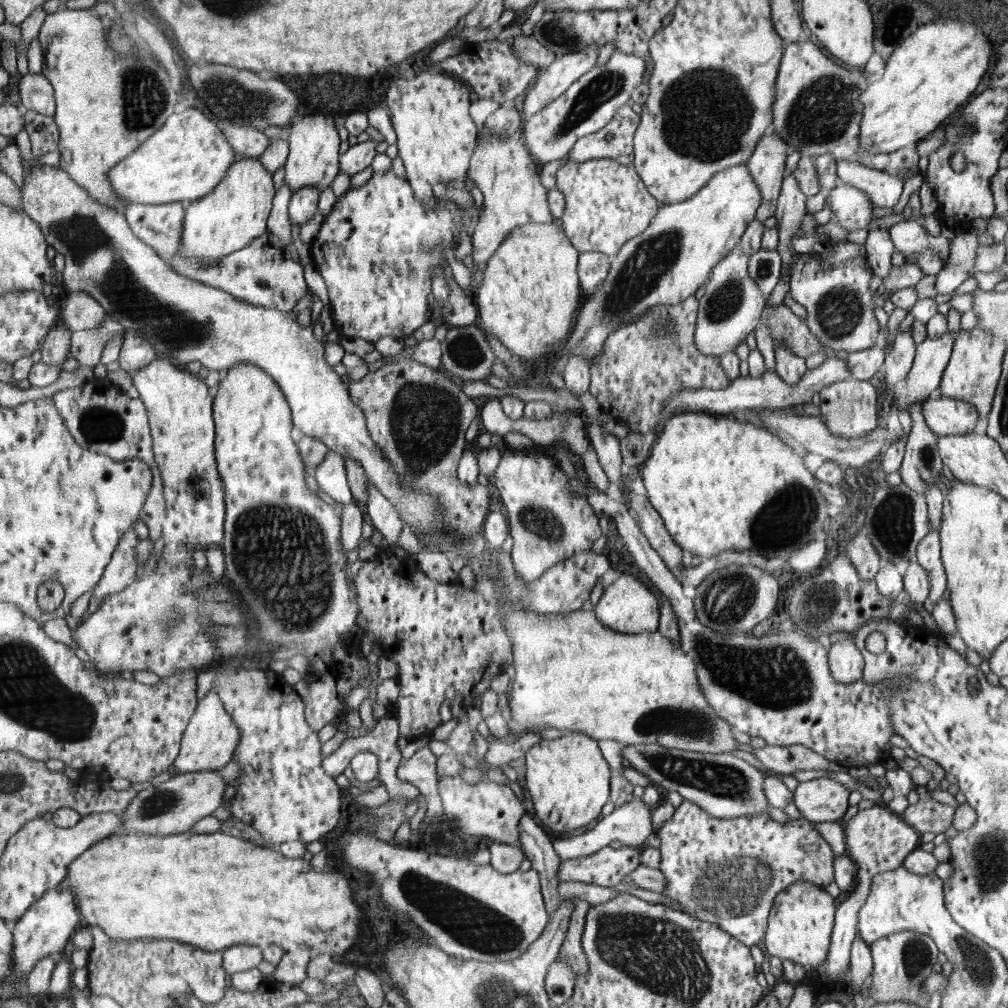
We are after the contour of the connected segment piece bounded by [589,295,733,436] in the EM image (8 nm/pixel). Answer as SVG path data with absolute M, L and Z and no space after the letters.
M694 295L674 306L654 306L648 313L642 314L642 318L630 322L630 326L624 326L606 338L605 353L590 368L589 384L590 394L601 404L602 413L622 421L629 431L645 436L656 428L665 402L681 390L722 390L732 384L733 380L729 379L722 368L720 357L704 355L698 351L696 331L699 309L700 303Z

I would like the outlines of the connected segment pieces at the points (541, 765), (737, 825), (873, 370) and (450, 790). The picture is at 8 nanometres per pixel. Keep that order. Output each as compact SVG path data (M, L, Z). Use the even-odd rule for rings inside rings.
M569 731L554 740L542 740L531 746L524 756L526 790L530 794L536 818L552 836L570 836L570 831L592 824L600 816L610 796L610 768L602 760L597 739Z
M684 799L676 807L672 818L655 833L661 839L661 863L658 869L667 880L662 894L676 900L683 908L682 912L690 918L716 923L723 931L741 939L746 946L762 945L773 899L781 890L796 881L810 881L823 888L834 881L833 851L818 833L815 824L802 817L798 820L789 818L786 824L775 822L766 813L752 818L720 819Z
M877 344L867 350L848 354L846 364L853 374L852 381L875 381L884 359L886 359L886 351Z
M450 776L440 778L437 790L443 804L443 814L452 817L455 824L464 834L482 836L489 843L510 844L520 848L520 831L518 823L522 820L525 810L521 801L506 784L484 781L478 784L466 784L462 778Z

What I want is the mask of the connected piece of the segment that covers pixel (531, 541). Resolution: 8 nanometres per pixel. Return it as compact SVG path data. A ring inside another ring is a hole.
M491 434L492 446L496 446L502 455L492 481L500 492L500 500L510 521L514 570L525 581L537 581L558 562L590 551L596 538L602 534L599 516L586 499L577 497L571 491L571 478L544 449L540 449L542 446L535 445L530 452L528 448L514 450L500 437Z

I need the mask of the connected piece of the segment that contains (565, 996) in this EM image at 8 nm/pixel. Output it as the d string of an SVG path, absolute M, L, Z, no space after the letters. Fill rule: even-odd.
M557 959L549 966L546 977L546 990L554 1006L561 1007L573 997L573 988L577 975L561 959Z

